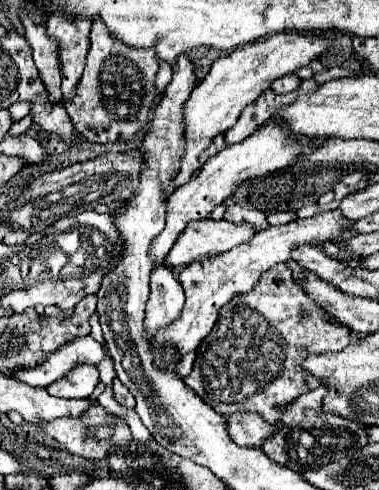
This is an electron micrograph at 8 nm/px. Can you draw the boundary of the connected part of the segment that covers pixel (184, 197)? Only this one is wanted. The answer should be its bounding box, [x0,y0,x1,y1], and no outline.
[151,120,309,266]

